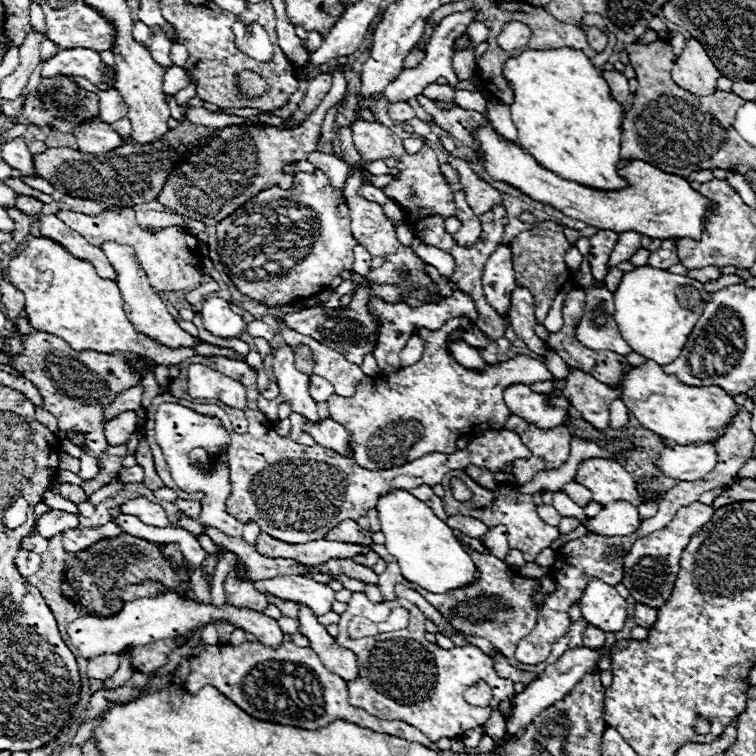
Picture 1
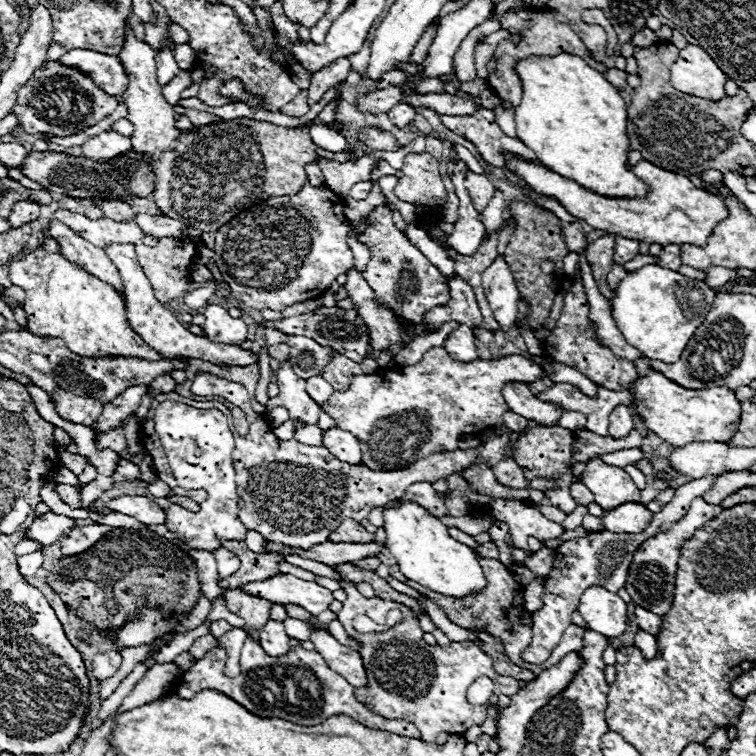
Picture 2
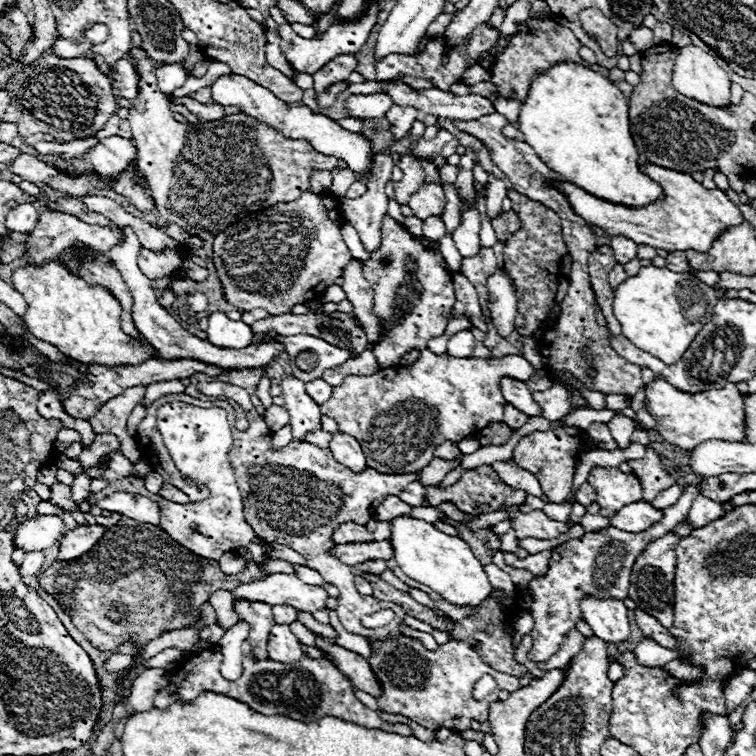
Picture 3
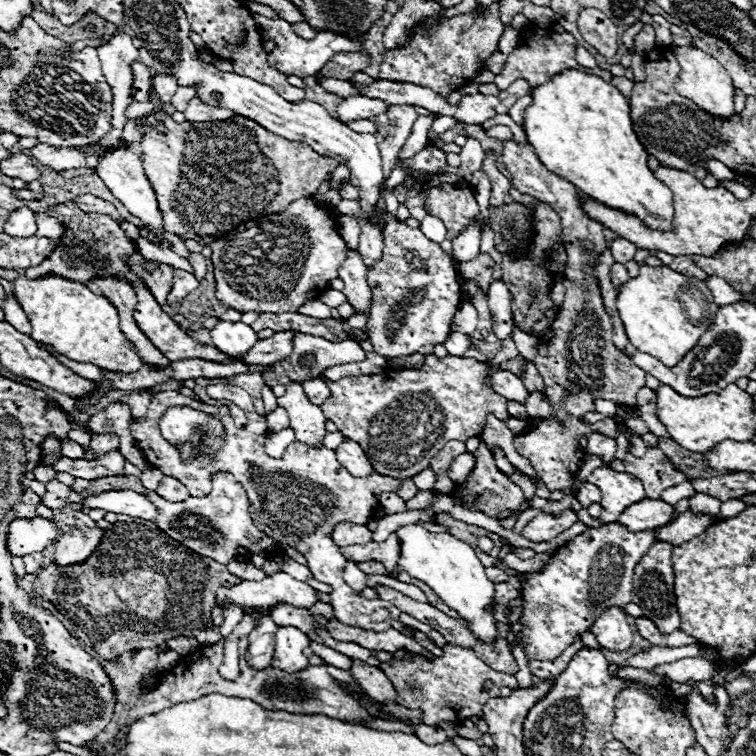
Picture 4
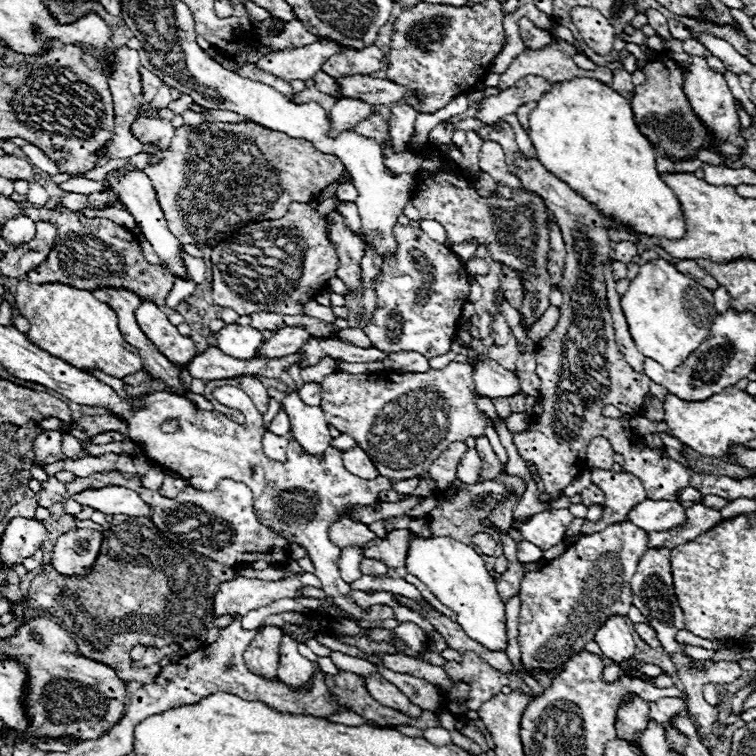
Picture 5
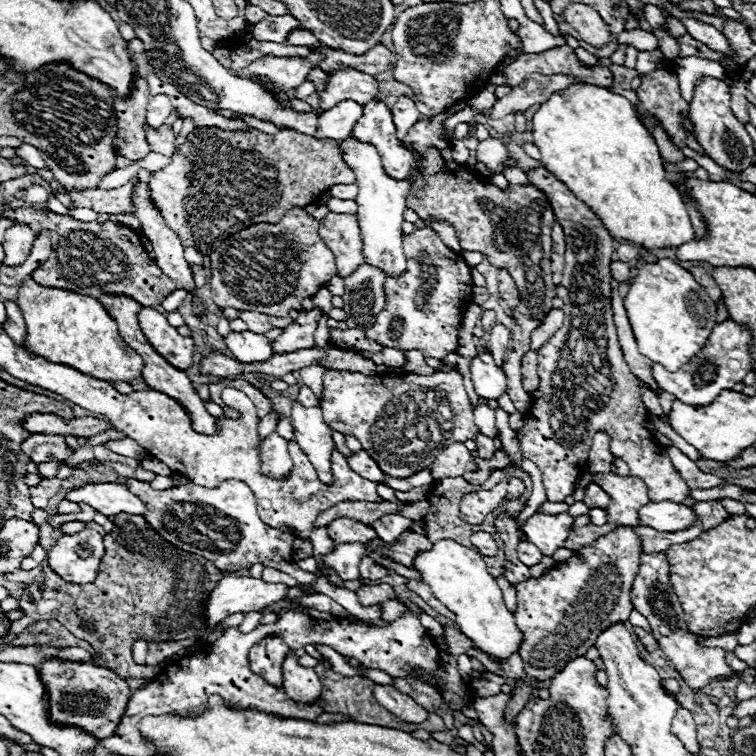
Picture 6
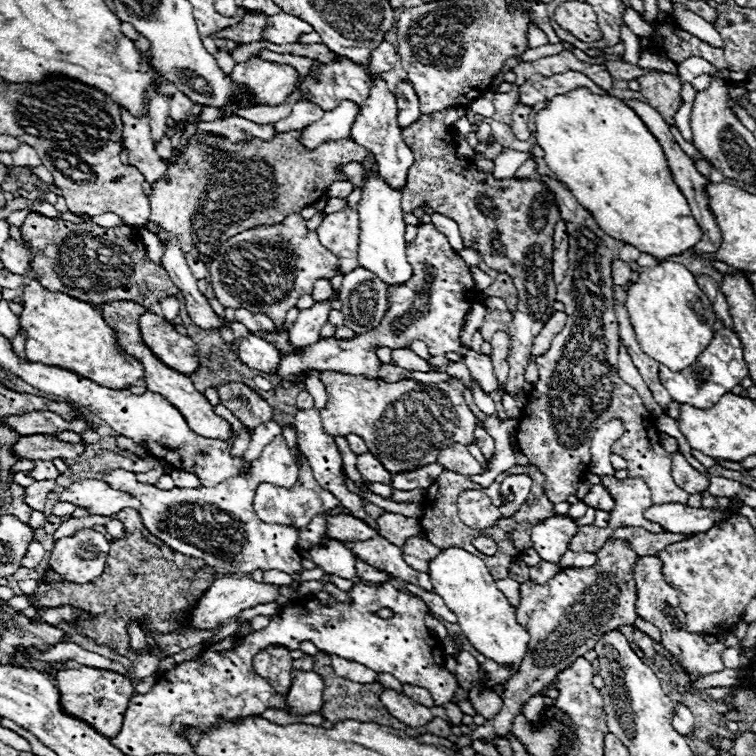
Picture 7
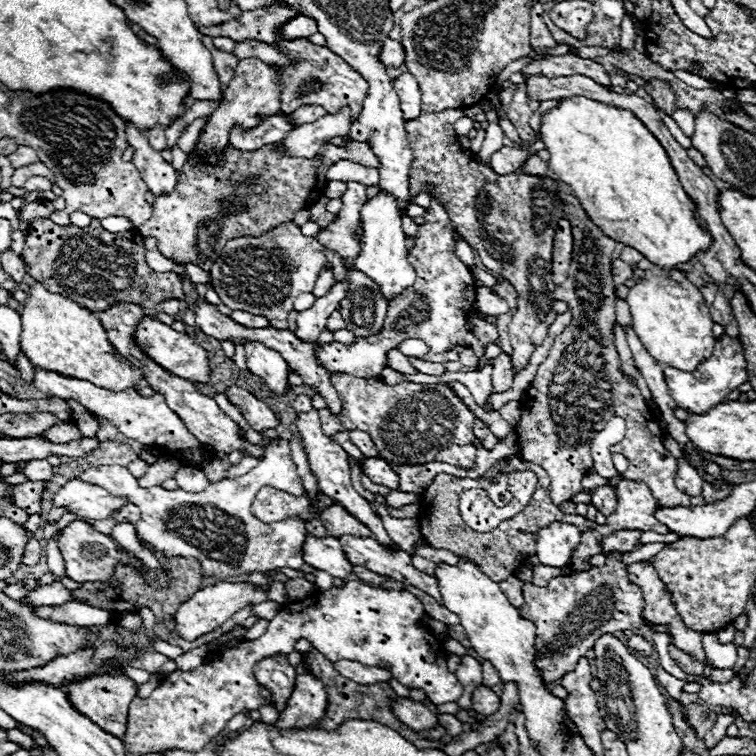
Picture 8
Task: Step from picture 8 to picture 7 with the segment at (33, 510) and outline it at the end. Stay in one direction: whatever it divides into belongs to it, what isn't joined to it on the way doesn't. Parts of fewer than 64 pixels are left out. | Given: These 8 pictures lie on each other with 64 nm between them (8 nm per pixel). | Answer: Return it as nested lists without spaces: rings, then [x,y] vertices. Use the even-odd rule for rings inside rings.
[[[38,480],[26,488],[26,504],[32,510],[44,510],[48,494],[56,488],[56,480]]]

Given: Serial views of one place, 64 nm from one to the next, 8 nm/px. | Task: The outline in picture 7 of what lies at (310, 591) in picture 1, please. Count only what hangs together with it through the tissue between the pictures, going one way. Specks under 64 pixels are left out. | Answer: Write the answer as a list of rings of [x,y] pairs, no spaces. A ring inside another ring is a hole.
[[[222,576],[216,578],[210,586],[210,590],[200,598],[198,606],[192,610],[192,628],[194,630],[214,630],[218,626],[224,626],[232,616],[236,616],[242,610],[254,608],[258,604],[268,604],[278,600],[278,588],[274,584],[254,582],[252,578],[234,578],[234,576]]]

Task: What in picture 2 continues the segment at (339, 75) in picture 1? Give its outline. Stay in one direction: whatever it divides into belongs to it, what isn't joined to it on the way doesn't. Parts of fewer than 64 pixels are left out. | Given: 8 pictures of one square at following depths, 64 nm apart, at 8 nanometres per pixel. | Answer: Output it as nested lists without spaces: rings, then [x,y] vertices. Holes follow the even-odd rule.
[[[126,24],[126,38],[118,54],[118,60],[122,62],[124,72],[128,76],[128,88],[122,94],[122,98],[128,106],[126,118],[134,124],[132,148],[140,154],[146,154],[152,160],[150,166],[154,166],[154,172],[158,174],[158,186],[152,198],[166,216],[182,220],[184,224],[194,226],[202,232],[216,232],[222,224],[226,224],[242,210],[248,210],[250,206],[262,202],[262,198],[296,194],[302,188],[302,182],[306,180],[304,166],[314,162],[316,156],[316,144],[310,138],[308,127],[289,128],[274,126],[270,122],[238,118],[202,126],[194,134],[180,134],[180,130],[174,126],[174,108],[162,96],[162,86],[158,84],[154,50],[146,42],[134,38],[130,24]],[[336,98],[336,100],[328,102],[328,104],[326,104],[326,108],[324,108],[324,110],[322,110],[322,112],[320,112],[312,122],[334,122],[334,108],[336,108],[336,104],[338,104],[338,102],[340,102],[340,98]]]

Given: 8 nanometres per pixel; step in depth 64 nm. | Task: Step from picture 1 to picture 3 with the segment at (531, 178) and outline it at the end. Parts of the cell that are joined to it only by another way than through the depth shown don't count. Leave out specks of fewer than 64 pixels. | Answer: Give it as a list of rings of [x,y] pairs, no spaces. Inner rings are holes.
[[[642,164],[640,172],[652,178],[664,190],[664,198],[648,206],[622,206],[602,198],[594,198],[586,190],[570,182],[558,182],[556,188],[568,198],[572,210],[582,216],[588,224],[606,230],[608,234],[626,236],[636,244],[648,244],[662,250],[710,250],[714,238],[726,228],[742,222],[740,210],[726,198],[722,190],[706,190],[702,184],[692,180],[690,174],[678,174],[654,164]]]

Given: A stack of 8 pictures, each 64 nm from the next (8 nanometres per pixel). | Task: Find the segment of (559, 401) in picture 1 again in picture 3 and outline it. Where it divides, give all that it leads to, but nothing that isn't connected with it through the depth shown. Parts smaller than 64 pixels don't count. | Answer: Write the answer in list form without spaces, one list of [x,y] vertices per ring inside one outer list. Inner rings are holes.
[[[502,378],[500,390],[506,402],[518,408],[520,412],[524,412],[526,416],[542,416],[542,408],[534,402],[532,392],[528,390],[526,382],[514,380],[514,378]]]

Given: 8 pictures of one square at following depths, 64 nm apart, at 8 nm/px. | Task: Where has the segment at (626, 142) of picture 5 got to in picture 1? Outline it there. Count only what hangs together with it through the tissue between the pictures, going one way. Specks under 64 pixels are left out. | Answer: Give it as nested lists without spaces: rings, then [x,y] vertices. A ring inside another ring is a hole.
[[[576,48],[526,50],[504,62],[504,78],[514,90],[510,116],[518,130],[518,144],[542,168],[594,186],[598,190],[618,190],[626,186],[618,178],[622,106],[610,98],[610,88],[602,72]]]

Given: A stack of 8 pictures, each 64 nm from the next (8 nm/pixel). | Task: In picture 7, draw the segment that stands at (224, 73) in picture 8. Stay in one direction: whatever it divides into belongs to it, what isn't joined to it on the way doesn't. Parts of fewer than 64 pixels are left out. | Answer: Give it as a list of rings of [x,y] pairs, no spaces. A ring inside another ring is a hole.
[[[224,50],[214,52],[214,58],[216,58],[218,66],[220,66],[220,68],[222,68],[226,74],[230,74],[230,72],[232,72],[232,68],[236,66],[236,64],[234,64],[234,60],[232,60],[232,56],[230,56],[228,52],[224,52]]]

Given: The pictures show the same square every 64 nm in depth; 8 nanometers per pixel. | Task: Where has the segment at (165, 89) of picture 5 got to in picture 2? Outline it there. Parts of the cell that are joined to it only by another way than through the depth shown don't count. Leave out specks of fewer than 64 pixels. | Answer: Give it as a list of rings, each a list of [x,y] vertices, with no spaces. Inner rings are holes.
[[[162,48],[156,52],[156,66],[158,66],[158,80],[160,84],[164,86],[174,74],[180,72],[180,68],[176,66],[174,58],[172,58],[172,52],[168,48]]]

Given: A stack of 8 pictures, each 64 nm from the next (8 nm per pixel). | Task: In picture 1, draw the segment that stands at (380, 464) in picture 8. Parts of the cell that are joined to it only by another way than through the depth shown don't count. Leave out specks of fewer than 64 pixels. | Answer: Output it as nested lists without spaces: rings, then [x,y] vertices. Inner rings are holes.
[[[326,418],[326,420],[318,420],[318,422],[310,422],[306,420],[306,424],[302,426],[318,444],[322,446],[330,446],[330,450],[338,450],[338,454],[350,458],[350,452],[348,452],[348,434],[346,430],[334,422],[332,418]]]

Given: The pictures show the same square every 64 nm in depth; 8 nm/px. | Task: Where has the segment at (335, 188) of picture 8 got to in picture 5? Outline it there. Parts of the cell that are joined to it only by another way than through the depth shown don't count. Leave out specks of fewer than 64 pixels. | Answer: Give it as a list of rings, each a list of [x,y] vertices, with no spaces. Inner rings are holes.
[[[346,182],[346,184],[340,184],[340,186],[336,188],[336,196],[338,196],[338,200],[342,200],[342,202],[354,202],[356,196],[358,196],[358,190],[356,190],[350,182]]]

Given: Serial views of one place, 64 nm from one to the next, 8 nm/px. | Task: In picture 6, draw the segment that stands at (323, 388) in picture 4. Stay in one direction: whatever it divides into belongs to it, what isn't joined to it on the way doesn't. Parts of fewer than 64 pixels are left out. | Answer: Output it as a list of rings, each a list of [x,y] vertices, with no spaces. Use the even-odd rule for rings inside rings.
[[[302,386],[300,392],[298,392],[298,402],[302,402],[302,406],[318,406],[318,398],[316,394],[308,388],[308,386]]]

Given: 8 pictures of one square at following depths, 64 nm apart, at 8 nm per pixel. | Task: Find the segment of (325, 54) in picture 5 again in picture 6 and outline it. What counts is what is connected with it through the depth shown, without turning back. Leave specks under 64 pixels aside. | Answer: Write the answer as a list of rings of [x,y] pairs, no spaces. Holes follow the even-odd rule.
[[[314,48],[310,56],[264,56],[252,62],[248,68],[238,70],[236,74],[244,78],[248,78],[250,74],[262,74],[274,82],[274,84],[264,84],[266,88],[278,90],[280,84],[284,90],[290,90],[306,82],[310,70],[318,66],[322,58],[324,54],[318,48]]]

